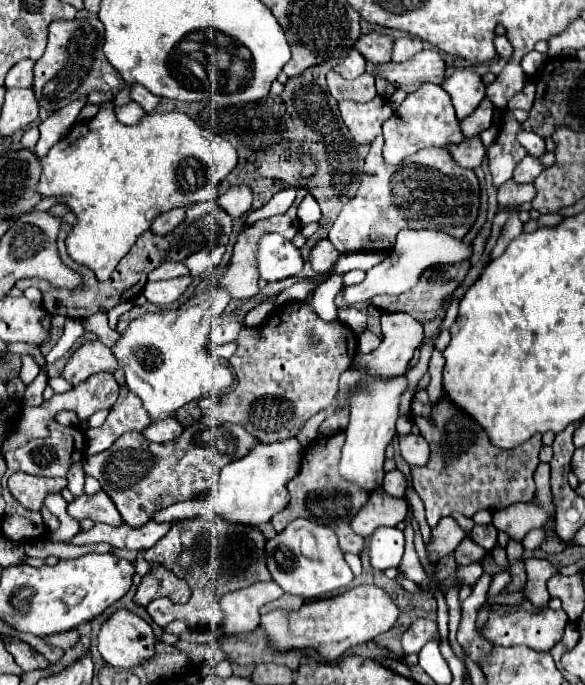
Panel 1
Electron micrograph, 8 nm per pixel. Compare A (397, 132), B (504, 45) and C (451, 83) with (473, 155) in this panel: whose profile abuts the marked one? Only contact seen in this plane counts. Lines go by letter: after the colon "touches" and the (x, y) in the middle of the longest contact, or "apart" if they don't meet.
A: touches (457, 143)
B: apart
C: apart

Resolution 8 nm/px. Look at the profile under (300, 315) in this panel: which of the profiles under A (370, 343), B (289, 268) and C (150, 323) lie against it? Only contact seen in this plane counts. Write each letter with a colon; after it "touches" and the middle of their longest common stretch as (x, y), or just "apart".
A: touches (357, 345)
B: apart
C: touches (232, 383)

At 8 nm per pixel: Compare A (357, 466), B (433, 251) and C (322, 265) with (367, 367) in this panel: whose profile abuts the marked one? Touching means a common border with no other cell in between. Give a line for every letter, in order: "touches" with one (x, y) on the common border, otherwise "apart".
A: touches (383, 377)
B: apart
C: apart

